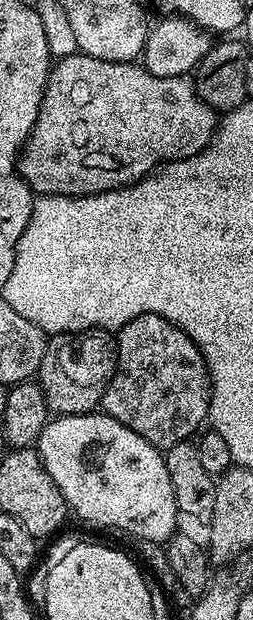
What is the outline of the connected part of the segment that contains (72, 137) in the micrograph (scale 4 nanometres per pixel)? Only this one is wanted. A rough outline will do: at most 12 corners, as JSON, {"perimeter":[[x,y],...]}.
{"perimeter":[[75,54],[16,167],[94,196],[203,152],[186,76]]}

